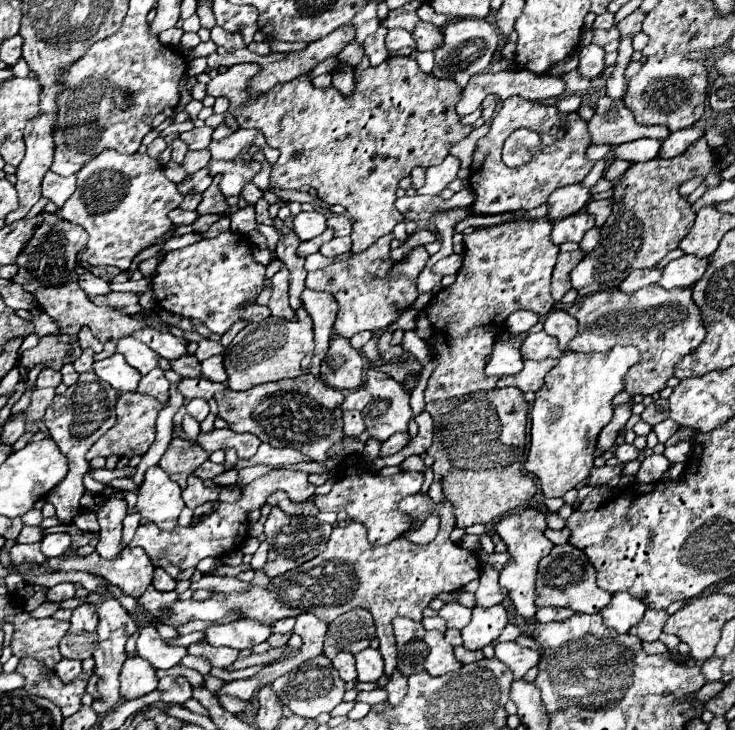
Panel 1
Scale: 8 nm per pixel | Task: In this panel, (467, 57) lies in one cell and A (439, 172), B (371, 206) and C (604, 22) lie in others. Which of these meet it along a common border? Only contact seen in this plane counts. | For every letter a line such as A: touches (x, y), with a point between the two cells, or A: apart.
A: apart
B: touches (449, 78)
C: apart

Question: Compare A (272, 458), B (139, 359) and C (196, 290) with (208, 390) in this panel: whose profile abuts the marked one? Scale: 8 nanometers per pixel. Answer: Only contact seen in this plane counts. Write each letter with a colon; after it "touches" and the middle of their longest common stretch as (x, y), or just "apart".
A: apart
B: apart
C: apart

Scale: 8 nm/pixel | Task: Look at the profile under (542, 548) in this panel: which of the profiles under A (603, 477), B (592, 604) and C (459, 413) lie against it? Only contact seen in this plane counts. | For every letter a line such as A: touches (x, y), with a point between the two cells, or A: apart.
A: apart
B: touches (536, 575)
C: touches (508, 513)

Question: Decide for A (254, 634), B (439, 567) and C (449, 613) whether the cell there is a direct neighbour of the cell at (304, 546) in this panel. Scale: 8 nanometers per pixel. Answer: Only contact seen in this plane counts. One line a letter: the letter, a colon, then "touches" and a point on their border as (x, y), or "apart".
A: apart
B: touches (307, 560)
C: apart

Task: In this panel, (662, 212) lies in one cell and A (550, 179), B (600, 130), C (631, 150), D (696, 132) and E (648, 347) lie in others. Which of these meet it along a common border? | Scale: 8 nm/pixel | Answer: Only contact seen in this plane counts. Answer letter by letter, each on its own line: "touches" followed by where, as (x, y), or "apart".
A: apart
B: apart
C: touches (645, 160)
D: touches (681, 152)
E: touches (598, 291)

